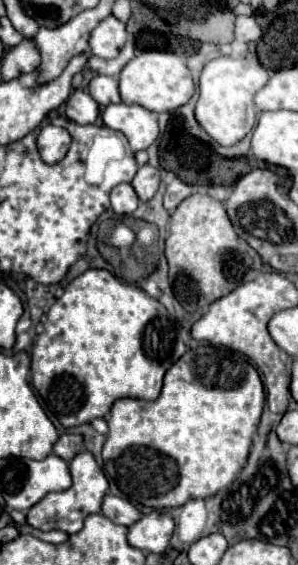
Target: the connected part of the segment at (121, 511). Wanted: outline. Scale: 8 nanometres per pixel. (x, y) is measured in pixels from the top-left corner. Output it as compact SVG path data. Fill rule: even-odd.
M116 495L104 497L102 513L110 521L114 521L118 525L126 525L126 527L130 527L132 523L136 523L136 519L140 519L140 511L128 499L122 499L122 497L116 497Z

